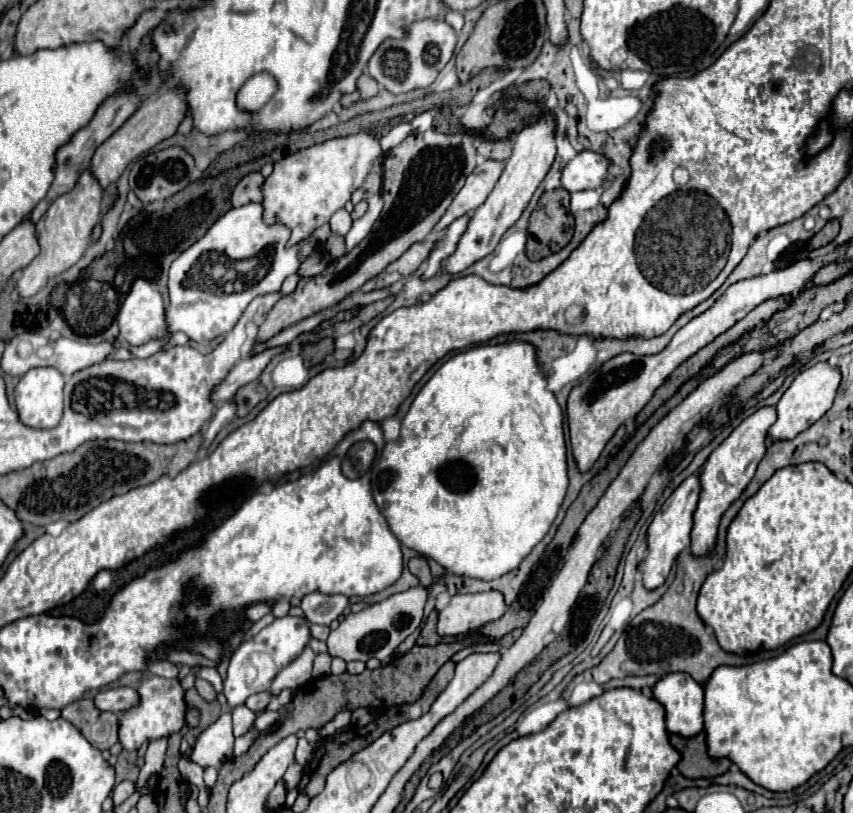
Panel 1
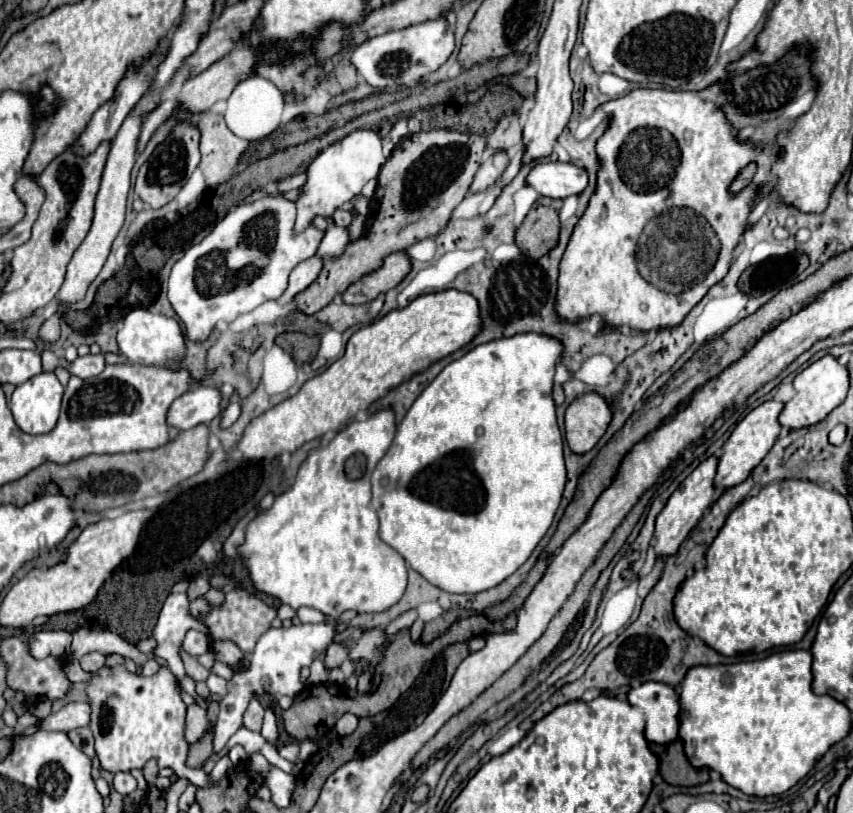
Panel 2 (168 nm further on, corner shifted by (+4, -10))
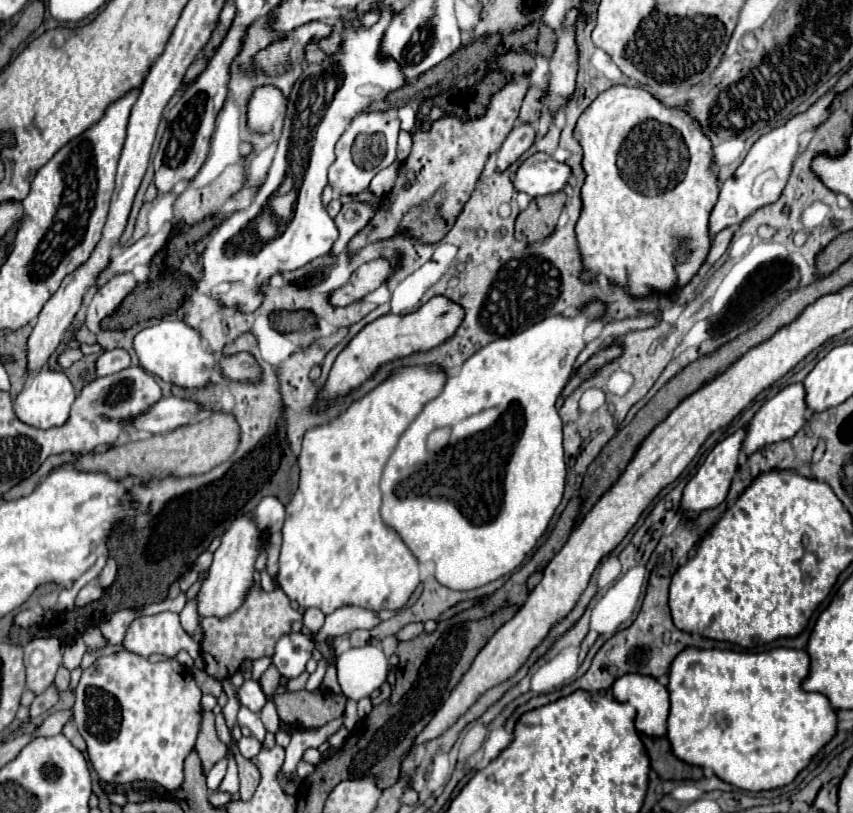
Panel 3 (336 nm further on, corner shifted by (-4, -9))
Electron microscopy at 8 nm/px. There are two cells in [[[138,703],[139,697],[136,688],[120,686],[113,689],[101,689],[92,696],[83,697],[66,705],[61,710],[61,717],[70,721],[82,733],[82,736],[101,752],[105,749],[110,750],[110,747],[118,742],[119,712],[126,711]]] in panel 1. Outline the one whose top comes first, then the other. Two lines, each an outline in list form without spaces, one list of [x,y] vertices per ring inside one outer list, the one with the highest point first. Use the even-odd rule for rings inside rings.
[[[129,686],[101,689],[96,691],[92,698],[94,707],[99,709],[100,712],[111,712],[114,714],[126,711],[139,703],[136,688]]]
[[[92,696],[69,703],[61,710],[61,717],[70,721],[82,736],[100,752],[118,742],[119,714],[100,712],[93,705]]]

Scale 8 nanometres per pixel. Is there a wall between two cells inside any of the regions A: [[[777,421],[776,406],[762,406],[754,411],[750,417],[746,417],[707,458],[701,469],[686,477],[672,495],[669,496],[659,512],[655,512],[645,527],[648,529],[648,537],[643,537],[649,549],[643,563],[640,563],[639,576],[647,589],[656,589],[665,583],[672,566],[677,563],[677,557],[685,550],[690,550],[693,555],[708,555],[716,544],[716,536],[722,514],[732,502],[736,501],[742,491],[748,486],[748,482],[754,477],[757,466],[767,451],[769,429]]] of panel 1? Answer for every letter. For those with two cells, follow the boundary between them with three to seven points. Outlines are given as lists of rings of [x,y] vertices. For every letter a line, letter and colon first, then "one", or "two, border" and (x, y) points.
A: two, border (701, 469), (700, 492), (692, 515), (693, 525), (689, 532), (688, 549)

